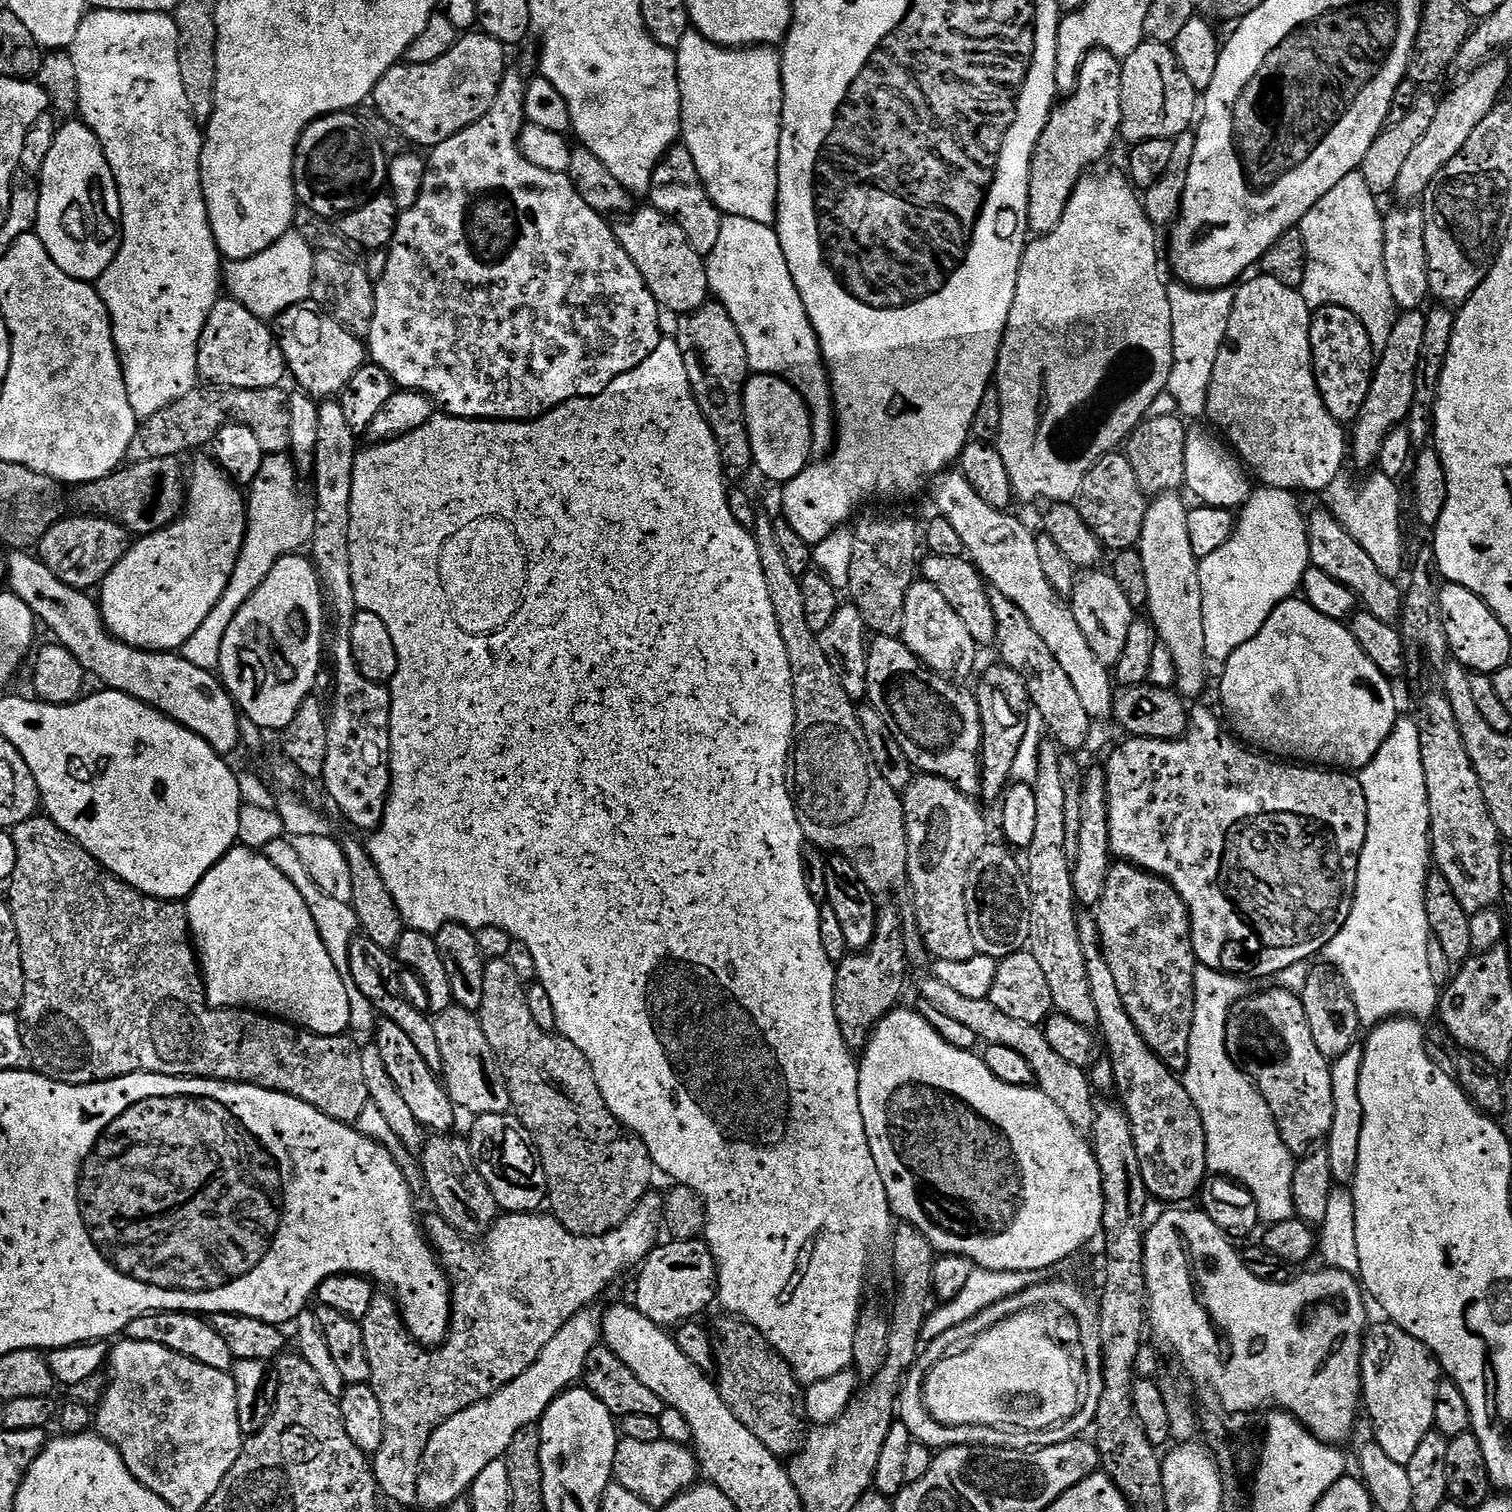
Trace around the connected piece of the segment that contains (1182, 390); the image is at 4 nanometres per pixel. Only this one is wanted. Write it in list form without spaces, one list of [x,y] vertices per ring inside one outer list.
[[[1168,284],[1170,322],[1174,338],[1174,362],[1166,391],[1174,398],[1181,417],[1203,417],[1208,410],[1210,378],[1214,378],[1214,362],[1224,345],[1230,314],[1234,310],[1235,291],[1227,288],[1190,288],[1187,284]]]

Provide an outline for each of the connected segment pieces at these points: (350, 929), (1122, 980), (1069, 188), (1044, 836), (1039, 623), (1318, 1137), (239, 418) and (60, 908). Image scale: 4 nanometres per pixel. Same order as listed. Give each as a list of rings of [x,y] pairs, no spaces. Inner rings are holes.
[[[282,838],[275,842],[270,842],[270,846],[266,846],[262,849],[262,854],[276,869],[286,875],[286,878],[290,878],[290,882],[293,882],[295,889],[298,890],[306,902],[306,906],[310,909],[311,917],[314,918],[315,925],[318,926],[318,934],[322,937],[322,942],[324,947],[326,947],[327,954],[333,959],[335,969],[345,976],[344,985],[346,986],[346,994],[350,1003],[349,1029],[355,1035],[371,1035],[376,1029],[376,1021],[378,1019],[377,1010],[370,1000],[358,990],[357,984],[354,983],[350,977],[351,972],[349,970],[350,946],[359,933],[356,911],[354,911],[351,905],[339,902],[335,898],[330,898],[328,894],[316,886],[308,872],[304,869],[304,865],[302,865],[302,861],[289,839]]]
[[[1116,862],[1108,870],[1106,890],[1094,915],[1100,931],[1100,951],[1104,953],[1106,966],[1110,966],[1110,974],[1114,974],[1114,982],[1118,982],[1122,1006],[1128,1008],[1134,1026],[1162,1063],[1174,1073],[1187,1073],[1196,1009],[1198,961],[1192,945],[1192,923],[1186,902],[1182,902],[1170,881],[1137,868],[1135,864]]]
[[[1096,48],[1088,52],[1082,62],[1080,72],[1076,76],[1076,85],[1072,92],[1067,93],[1053,107],[1048,115],[1048,124],[1042,130],[1038,142],[1034,146],[1034,154],[1030,162],[1028,175],[1028,231],[1036,236],[1044,236],[1058,222],[1072,192],[1084,175],[1112,148],[1112,143],[1120,136],[1120,123],[1122,122],[1122,60],[1121,57],[1110,54],[1104,48]]]
[[[1048,738],[1040,745],[1038,754],[1038,778],[1035,782],[1036,829],[1034,839],[1026,849],[1026,875],[1028,878],[1028,913],[1030,914],[1030,938],[1028,948],[1044,971],[1050,985],[1053,1009],[1074,1022],[1096,1024],[1098,1010],[1094,1010],[1094,994],[1090,994],[1090,978],[1086,970],[1086,954],[1082,954],[1082,942],[1078,934],[1078,905],[1072,885],[1072,864],[1066,858],[1066,789],[1062,786],[1060,760],[1061,749],[1055,740]]]
[[[949,470],[935,481],[935,511],[954,526],[967,557],[972,561],[985,581],[993,589],[1012,602],[1030,621],[1030,626],[1041,635],[1042,642],[1050,649],[1050,654],[1061,663],[1062,670],[1069,675],[1074,690],[1080,695],[1082,706],[1094,722],[1109,721],[1115,700],[1114,680],[1109,667],[1098,661],[1094,650],[1079,629],[1071,607],[1065,597],[1060,596],[1043,573],[1039,564],[1037,535],[1031,532],[1011,511],[990,506],[966,482],[958,470]]]
[[[1273,986],[1269,992],[1245,995],[1228,1016],[1226,1044],[1232,1060],[1256,1085],[1266,1106],[1270,1106],[1282,1142],[1286,1142],[1293,1157],[1303,1158],[1317,1151],[1327,1141],[1330,1122],[1334,1122],[1334,1090],[1330,1090],[1332,1065],[1322,1050],[1314,1046],[1314,1034],[1310,1034],[1310,1022],[1306,1022],[1306,1010],[1299,995],[1279,986]]]
[[[198,386],[190,390],[186,398],[158,410],[158,414],[137,427],[128,447],[128,460],[135,462],[167,456],[183,457],[184,452],[195,453],[197,450],[207,449],[218,430],[222,430],[222,426],[227,424],[250,426],[262,445],[262,450],[269,456],[279,452],[287,453],[290,449],[290,406],[289,393],[284,391],[283,387],[246,390]]]
[[[47,815],[31,816],[17,828],[11,829],[10,835],[18,850],[18,862],[14,866],[14,874],[7,885],[9,888],[6,899],[14,914],[24,967],[24,1001],[20,1007],[18,1019],[28,1058],[35,1071],[41,1076],[63,1084],[97,1084],[103,1080],[117,1080],[139,1072],[149,1072],[159,1076],[183,1076],[202,1080],[253,1084],[271,1092],[281,1092],[298,1098],[314,1106],[314,1110],[326,1114],[326,1118],[334,1118],[343,1124],[355,1125],[356,1119],[362,1114],[362,1110],[366,1110],[370,1101],[362,1070],[361,1045],[355,1044],[356,1040],[351,1035],[323,1036],[307,1032],[304,1028],[297,1028],[296,1025],[286,1020],[277,1020],[275,1016],[265,1016],[255,1010],[213,1008],[208,1003],[208,995],[204,992],[204,977],[200,974],[192,934],[188,930],[188,910],[183,903],[145,896],[137,888],[131,888],[124,880],[120,880],[112,872],[107,872],[84,847],[70,840],[54,821],[48,819]]]

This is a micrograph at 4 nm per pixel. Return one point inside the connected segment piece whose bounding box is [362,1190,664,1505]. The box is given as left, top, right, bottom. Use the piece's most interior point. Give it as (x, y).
(513, 1290)

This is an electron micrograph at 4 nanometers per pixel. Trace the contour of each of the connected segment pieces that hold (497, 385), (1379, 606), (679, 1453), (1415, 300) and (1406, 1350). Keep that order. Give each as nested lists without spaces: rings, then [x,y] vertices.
[[[512,70],[505,71],[496,100],[487,114],[427,153],[418,202],[401,211],[394,238],[387,249],[386,270],[382,278],[375,281],[374,322],[366,337],[366,352],[371,363],[382,366],[397,389],[409,388],[426,394],[443,415],[463,420],[537,420],[579,396],[602,394],[614,378],[634,370],[634,366],[642,366],[642,362],[654,354],[662,338],[662,309],[654,294],[650,294],[642,274],[638,274],[638,266],[634,266],[630,254],[622,250],[613,225],[601,213],[586,206],[567,172],[541,170],[534,166],[534,162],[526,162],[520,152],[520,132],[526,123],[524,99],[527,89],[525,77]]]
[[[1327,511],[1308,512],[1306,519],[1308,521],[1308,545],[1310,546],[1310,564],[1311,567],[1322,570],[1335,582],[1348,587],[1356,596],[1357,601],[1374,618],[1382,618],[1382,622],[1387,624],[1396,624],[1400,619],[1400,612],[1404,609],[1404,593],[1401,585],[1396,585],[1397,581],[1391,576],[1382,574],[1378,566],[1374,566],[1374,558],[1350,538],[1348,531],[1336,521]]]
[[[621,1439],[616,1446],[612,1474],[615,1483],[626,1486],[630,1494],[638,1494],[654,1510],[662,1510],[674,1498],[697,1483],[698,1461],[695,1451],[683,1444],[660,1439],[658,1442],[634,1442]]]
[[[1396,206],[1392,213],[1384,216],[1384,265],[1386,282],[1390,282],[1390,294],[1394,294],[1397,309],[1414,312],[1425,307],[1428,294],[1428,259],[1426,258],[1426,226],[1424,209],[1420,206]]]
[[[1383,1322],[1373,1323],[1364,1337],[1364,1353],[1360,1359],[1360,1377],[1362,1378],[1362,1408],[1372,1419],[1372,1432],[1374,1443],[1387,1454],[1393,1462],[1407,1466],[1410,1458],[1418,1451],[1422,1438],[1435,1429],[1434,1422],[1434,1398],[1438,1395],[1438,1386],[1442,1379],[1442,1369],[1437,1362],[1434,1353],[1418,1338],[1406,1334],[1396,1324]]]

